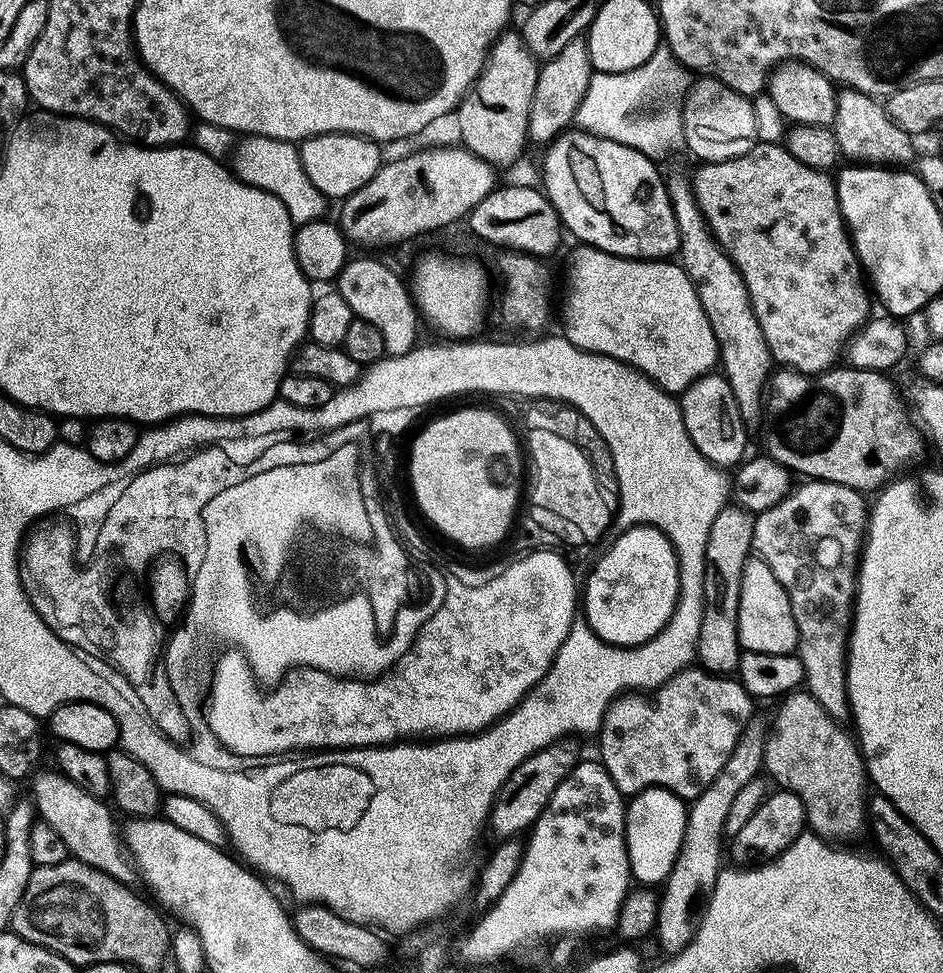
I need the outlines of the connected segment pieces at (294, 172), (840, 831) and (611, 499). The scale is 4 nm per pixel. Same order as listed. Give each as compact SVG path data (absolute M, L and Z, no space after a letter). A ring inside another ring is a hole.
M244 136L235 145L231 153L231 167L237 180L260 188L264 192L274 194L286 206L293 225L299 226L306 222L314 222L325 215L329 201L320 193L318 186L306 178L306 170L302 170L300 149L293 141L275 140L265 136Z
M793 690L777 704L780 705L776 708L776 717L772 720L772 728L770 724L767 729L764 741L763 771L773 781L776 779L776 784L781 789L788 789L801 798L807 827L815 835L830 842L848 842L848 839L856 837L863 828L865 831L868 824L866 791L864 792L866 765L859 743L849 729L849 733L844 729L845 725L841 721L822 710L822 702L814 699L807 690Z
M526 398L519 401L520 415L518 423L525 428L529 434L538 432L548 432L548 422L554 422L554 432L561 432L566 436L566 444L572 446L574 450L580 452L580 456L584 458L584 462L590 468L590 476L596 482L596 492L604 496L606 504L608 504L608 518L615 521L622 514L622 500L618 498L618 484L614 478L614 470L617 470L615 464L615 452L612 450L611 444L605 439L602 431L592 423L591 419L575 405L569 402L567 398L553 398L552 404L539 404L533 406Z

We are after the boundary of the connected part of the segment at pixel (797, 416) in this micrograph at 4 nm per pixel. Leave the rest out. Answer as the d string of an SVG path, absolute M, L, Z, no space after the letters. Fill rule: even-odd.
M833 366L827 372L815 374L781 367L771 373L762 400L763 451L793 474L801 472L804 478L838 482L838 486L850 486L862 494L875 493L893 478L911 469L908 467L926 449L926 440L910 416L908 421L900 405L900 396L885 373L851 366L840 367Z

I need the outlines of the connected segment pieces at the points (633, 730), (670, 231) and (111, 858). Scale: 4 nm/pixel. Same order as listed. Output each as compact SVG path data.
M699 666L683 668L651 695L625 694L613 700L600 723L599 763L603 764L614 786L618 786L625 797L631 798L647 788L665 788L681 800L691 802L706 790L706 786L710 786L710 782L714 782L714 778L718 778L722 766L726 766L726 758L730 758L742 729L753 719L752 704L754 698L742 687L739 679L706 672Z
M565 130L547 145L544 156L544 184L542 183L543 191L546 193L548 200L554 206L556 213L560 215L560 223L565 229L568 228L574 235L580 239L581 245L597 248L603 252L609 252L615 256L626 256L629 260L662 260L672 258L679 253L680 250L680 235L678 234L678 222L676 215L672 209L672 203L668 197L668 186L665 177L660 176L657 161L651 160L646 154L642 154L638 150L634 150L630 146L622 146L622 142L614 142L607 140L601 136L595 136L589 132L579 130Z
M40 770L31 777L30 803L35 815L50 826L54 826L54 830L61 836L62 842L66 842L69 853L75 859L81 860L83 864L89 864L91 868L110 874L110 878L131 885L132 876L134 880L134 868L122 843L118 824L116 828L116 820L112 817L113 809L101 797L90 795L72 780L65 780L59 771L51 771Z

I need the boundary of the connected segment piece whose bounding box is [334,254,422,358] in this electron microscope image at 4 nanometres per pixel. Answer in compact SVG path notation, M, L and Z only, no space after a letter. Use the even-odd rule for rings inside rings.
M364 254L361 260L349 259L344 269L334 281L335 291L350 306L353 317L370 322L382 336L382 346L389 357L405 356L417 347L416 335L420 332L421 317L413 303L409 285L400 281L400 276L392 268L387 268L380 260L371 260Z

